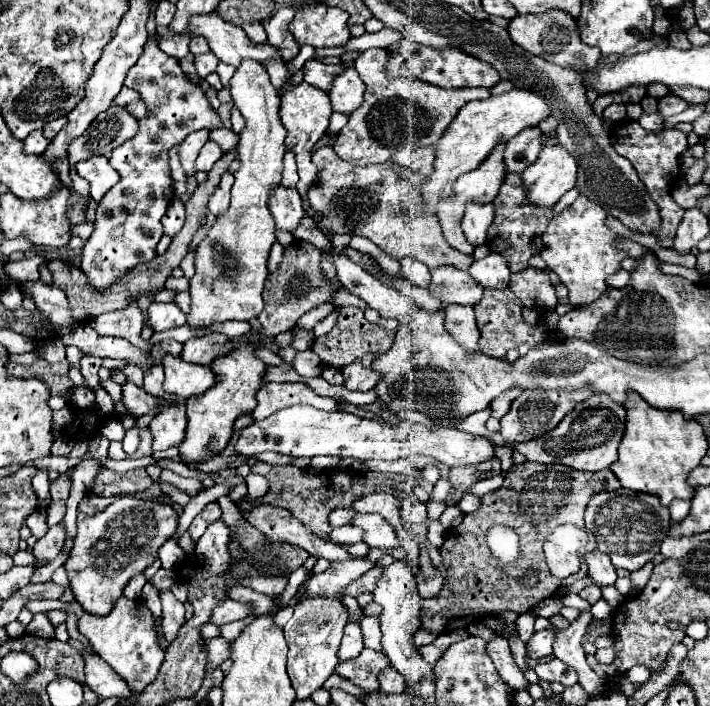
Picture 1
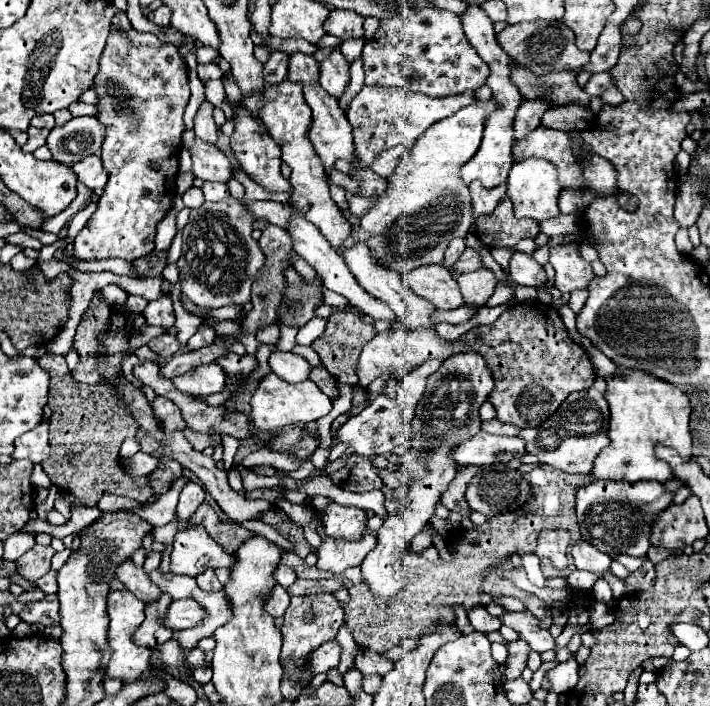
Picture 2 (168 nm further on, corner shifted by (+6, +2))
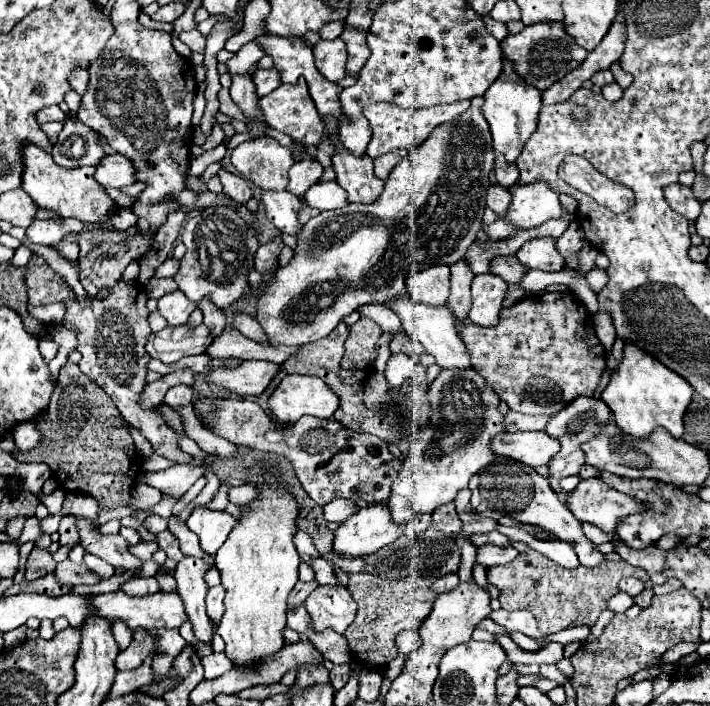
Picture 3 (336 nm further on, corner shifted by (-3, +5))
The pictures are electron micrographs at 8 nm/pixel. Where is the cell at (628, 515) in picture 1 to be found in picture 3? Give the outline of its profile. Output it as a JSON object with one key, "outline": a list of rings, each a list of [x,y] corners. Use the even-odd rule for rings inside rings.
{"outline":[[[583,479],[567,499],[567,507],[579,521],[587,521],[605,533],[615,533],[623,517],[643,513],[647,507],[639,499],[621,493],[603,479]]]}

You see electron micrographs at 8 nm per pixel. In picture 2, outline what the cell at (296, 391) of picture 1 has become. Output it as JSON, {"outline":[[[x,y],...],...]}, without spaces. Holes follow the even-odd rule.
{"outline":[[[268,374],[266,378],[262,378],[250,404],[252,404],[252,414],[250,414],[252,424],[262,432],[276,432],[284,426],[314,422],[332,410],[330,398],[314,382],[306,380],[306,382],[290,384],[282,378],[278,378],[276,374]]]}

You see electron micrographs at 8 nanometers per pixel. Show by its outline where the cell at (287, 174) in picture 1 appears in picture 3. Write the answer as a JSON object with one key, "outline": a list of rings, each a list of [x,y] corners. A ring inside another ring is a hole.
{"outline":[[[299,161],[289,169],[289,185],[287,191],[295,195],[303,195],[315,181],[319,181],[323,175],[323,167],[317,161]]]}

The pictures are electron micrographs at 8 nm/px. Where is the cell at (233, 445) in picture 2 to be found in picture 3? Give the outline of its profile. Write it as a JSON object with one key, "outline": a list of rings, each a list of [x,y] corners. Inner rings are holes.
{"outline":[[[227,484],[220,486],[213,500],[210,503],[208,503],[206,507],[211,510],[218,511],[224,510],[227,504],[229,503],[228,500],[229,489],[230,487]]]}

